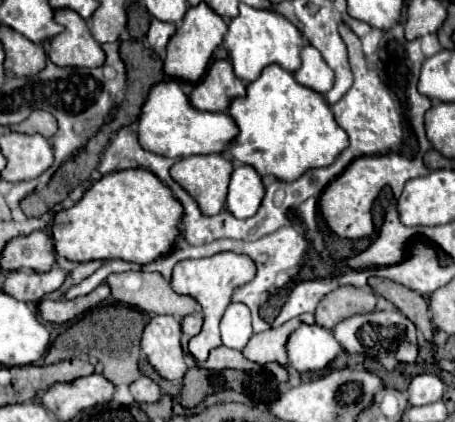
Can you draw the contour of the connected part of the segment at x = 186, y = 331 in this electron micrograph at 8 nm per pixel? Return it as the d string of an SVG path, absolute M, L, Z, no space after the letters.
M195 311L195 313L191 313L183 319L183 323L181 323L181 327L183 327L183 345L187 345L187 341L201 331L201 325L203 325L201 311Z

